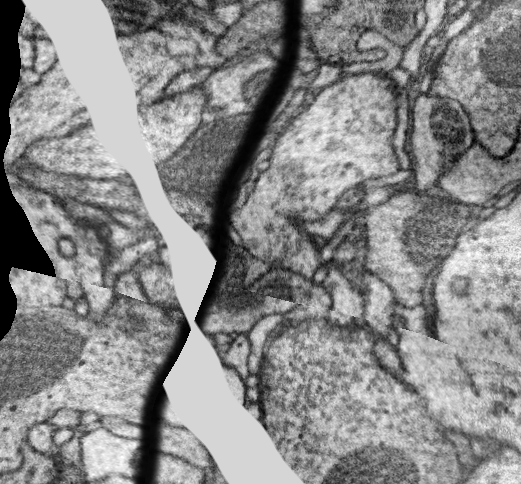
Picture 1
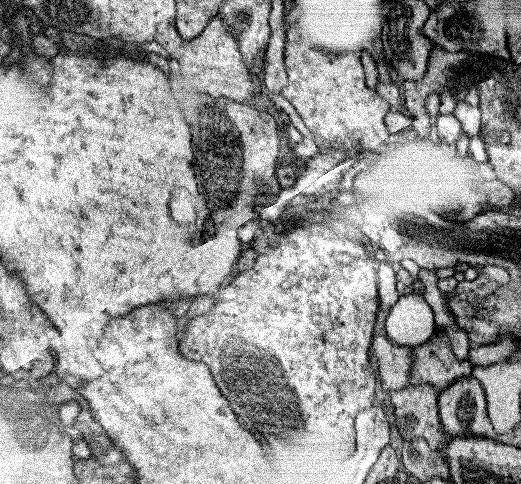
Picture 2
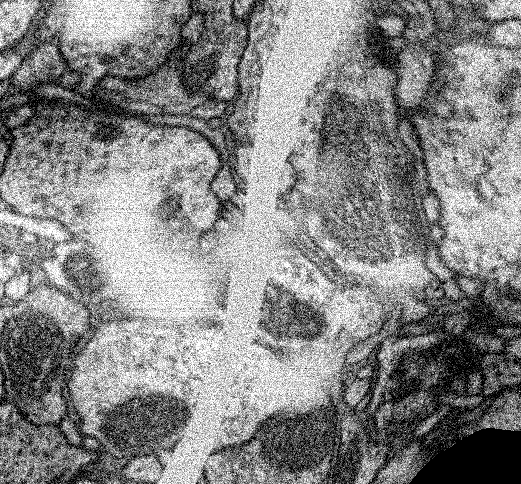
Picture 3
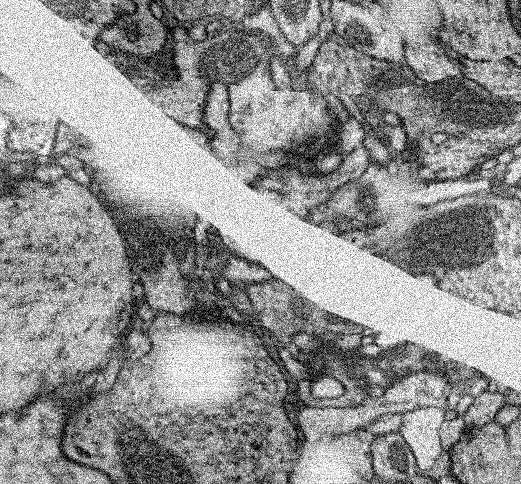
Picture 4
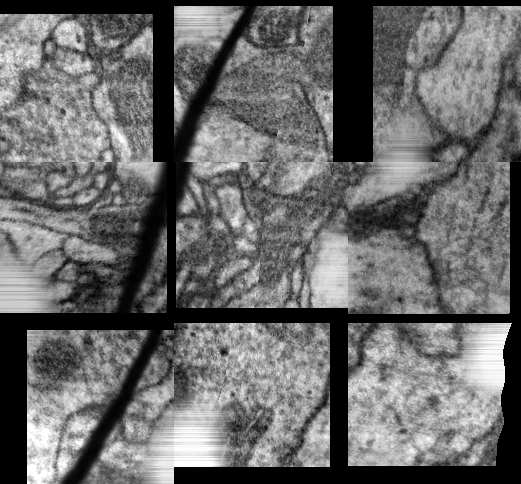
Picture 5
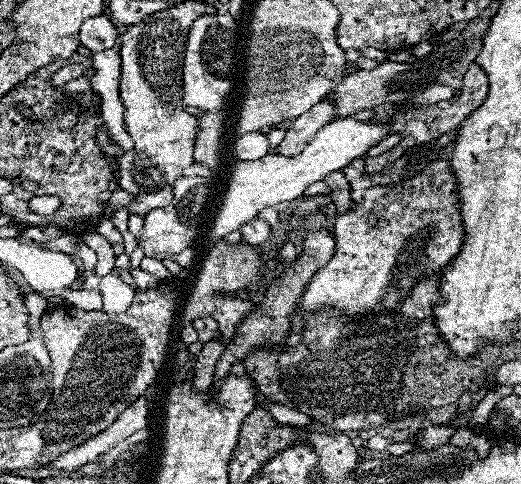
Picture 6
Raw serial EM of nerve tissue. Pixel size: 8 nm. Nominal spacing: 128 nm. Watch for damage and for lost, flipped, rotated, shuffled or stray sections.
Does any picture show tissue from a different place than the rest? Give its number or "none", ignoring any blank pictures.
3

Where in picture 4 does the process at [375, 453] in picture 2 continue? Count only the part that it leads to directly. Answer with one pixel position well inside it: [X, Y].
[320, 424]

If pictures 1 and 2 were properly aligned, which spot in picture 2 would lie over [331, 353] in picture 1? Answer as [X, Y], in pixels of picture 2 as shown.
[302, 264]

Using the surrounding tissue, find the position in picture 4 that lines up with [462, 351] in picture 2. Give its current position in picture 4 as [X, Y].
[383, 406]

